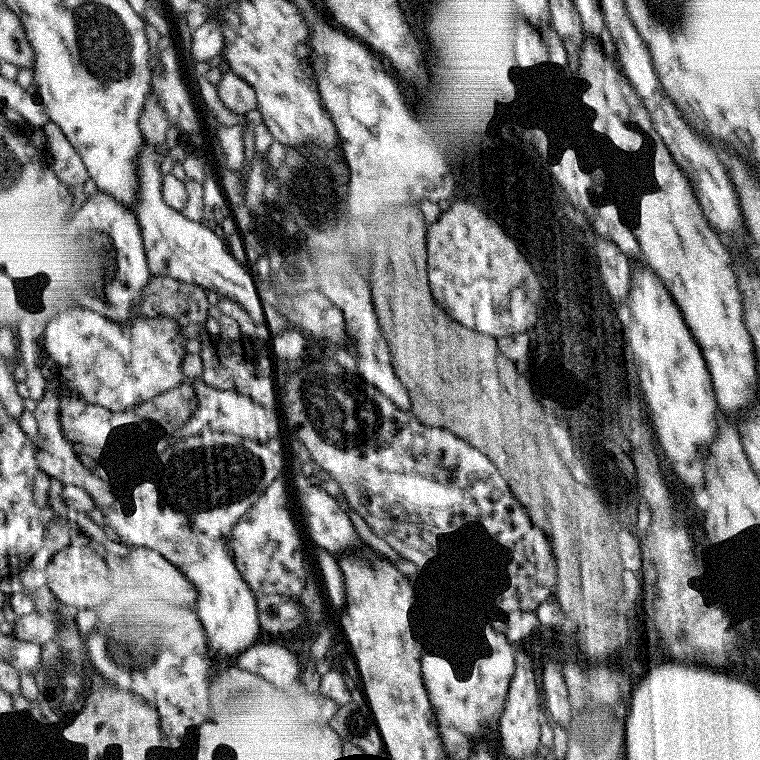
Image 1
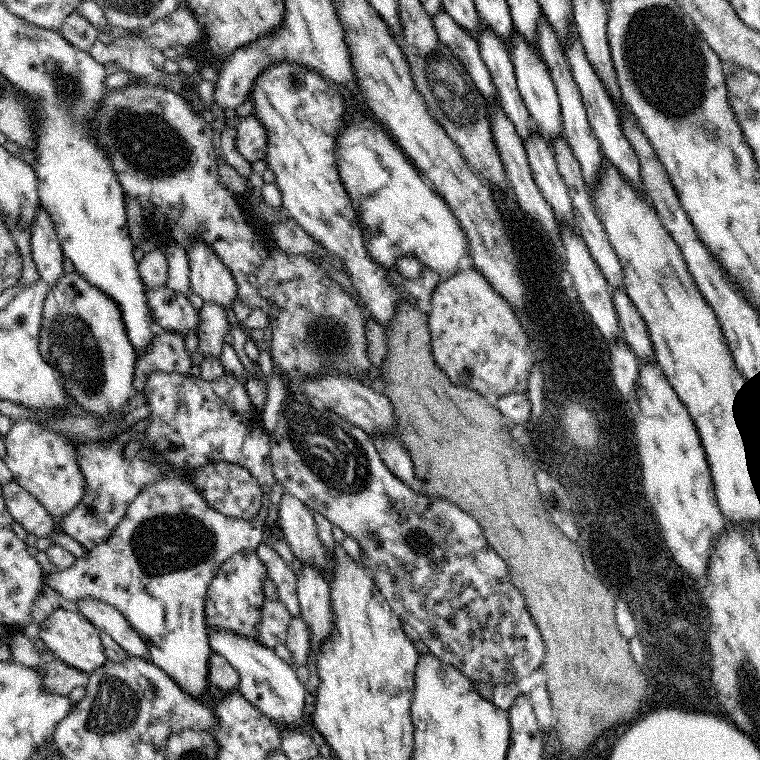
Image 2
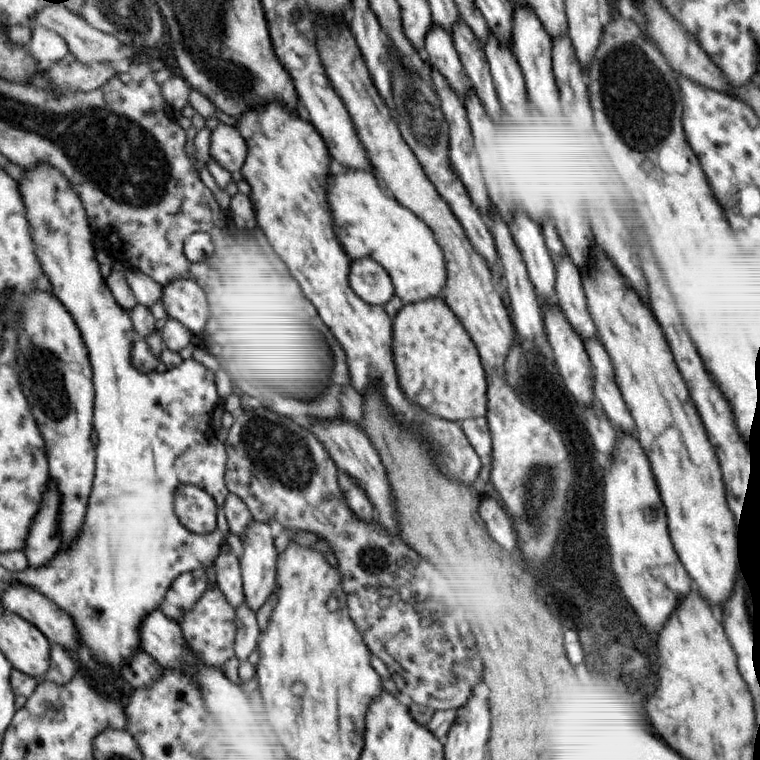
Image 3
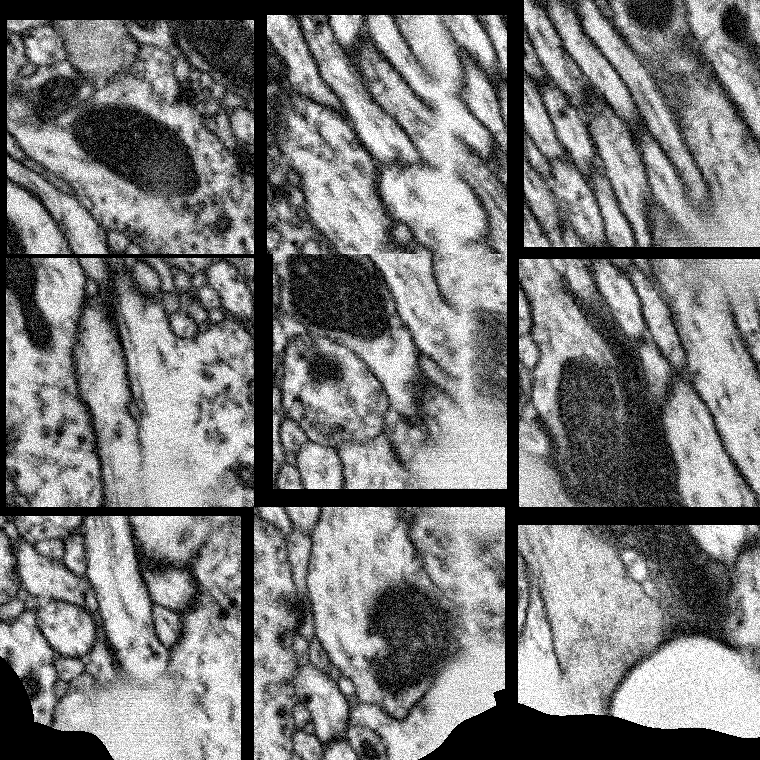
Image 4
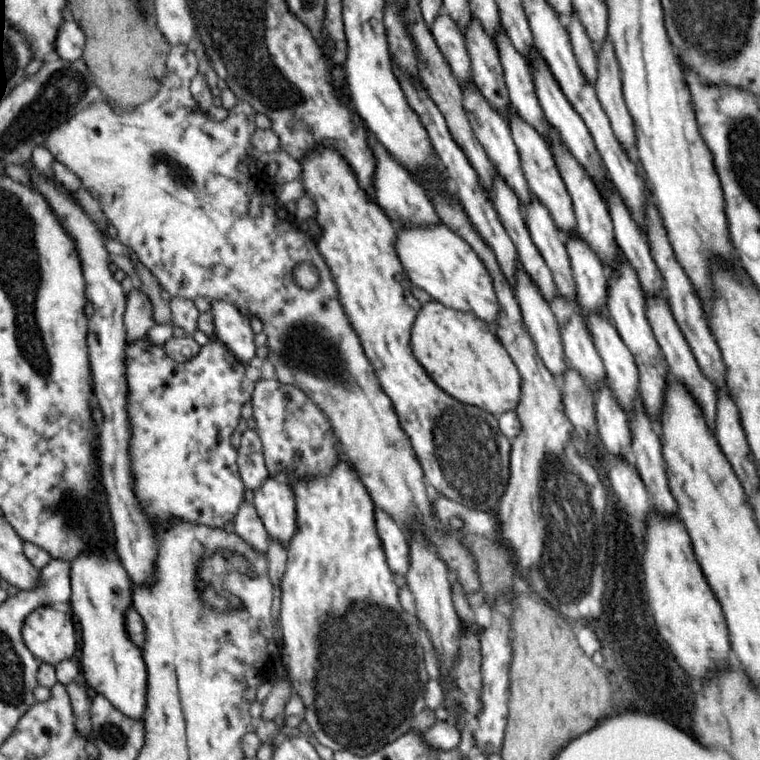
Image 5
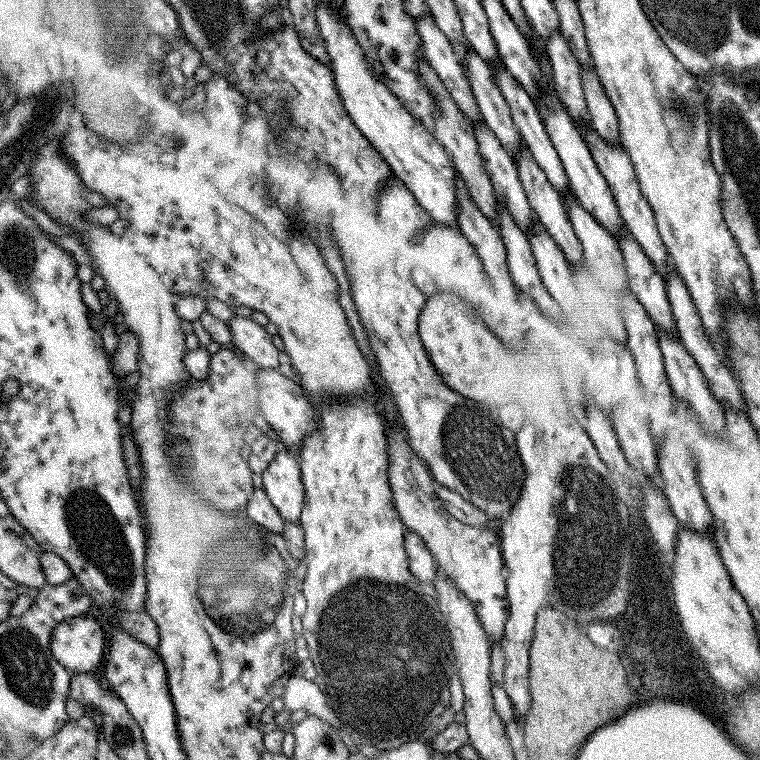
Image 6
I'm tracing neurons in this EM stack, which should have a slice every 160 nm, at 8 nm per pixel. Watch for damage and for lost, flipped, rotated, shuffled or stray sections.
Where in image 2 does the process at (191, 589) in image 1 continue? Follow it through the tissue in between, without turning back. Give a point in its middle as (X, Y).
(104, 617)

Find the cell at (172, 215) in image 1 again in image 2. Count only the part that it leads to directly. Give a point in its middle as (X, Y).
(173, 312)

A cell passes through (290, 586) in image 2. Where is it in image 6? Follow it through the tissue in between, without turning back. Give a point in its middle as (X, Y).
(260, 510)

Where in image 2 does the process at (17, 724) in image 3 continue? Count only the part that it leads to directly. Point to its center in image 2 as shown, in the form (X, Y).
(123, 726)

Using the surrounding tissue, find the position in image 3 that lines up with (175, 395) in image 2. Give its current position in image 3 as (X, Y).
(138, 404)

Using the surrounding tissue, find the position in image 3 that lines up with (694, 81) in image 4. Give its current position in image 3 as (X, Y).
(668, 194)

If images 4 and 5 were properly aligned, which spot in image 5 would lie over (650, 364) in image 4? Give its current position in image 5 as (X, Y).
(633, 453)

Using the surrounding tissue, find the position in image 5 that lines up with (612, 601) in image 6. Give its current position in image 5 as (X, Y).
(588, 616)

